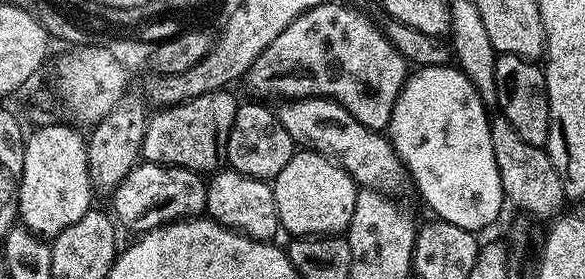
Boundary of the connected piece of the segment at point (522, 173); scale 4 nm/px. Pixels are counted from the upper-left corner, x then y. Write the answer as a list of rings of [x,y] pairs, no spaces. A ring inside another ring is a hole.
[[[499,113],[490,118],[489,128],[491,129],[491,149],[495,149],[500,194],[506,195],[517,206],[518,212],[530,217],[556,216],[564,208],[561,206],[567,203],[567,196],[563,189],[563,181],[551,161],[548,150],[545,147],[527,145],[527,141],[523,141],[523,137],[515,133],[511,121],[507,121],[507,117]]]

